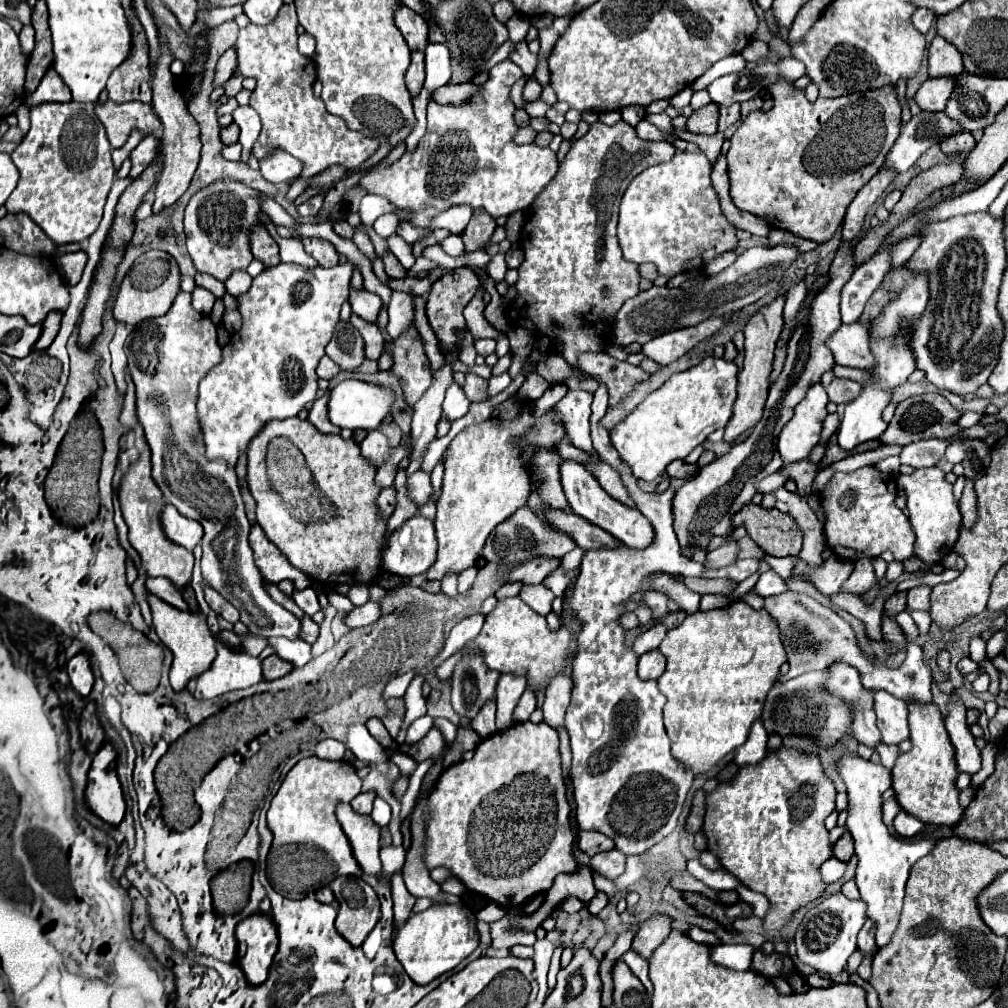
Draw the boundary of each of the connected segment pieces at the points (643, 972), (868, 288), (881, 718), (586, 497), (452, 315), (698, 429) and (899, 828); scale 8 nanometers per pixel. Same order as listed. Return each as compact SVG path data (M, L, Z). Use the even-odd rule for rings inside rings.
M628 950L622 954L622 960L630 966L630 970L640 978L640 982L646 986L646 992L648 992L648 1000L650 1000L650 994L652 994L652 982L648 978L648 960L644 960L638 952L634 950Z
M884 250L882 254L872 256L868 262L860 264L854 270L852 278L842 288L840 314L842 314L844 324L856 322L860 318L860 314L862 314L866 302L870 300L872 292L880 286L880 280L888 272L888 268L890 268L888 262L890 262L890 252Z
M880 690L874 694L874 712L884 744L900 744L910 736L908 710L904 700Z
M562 460L560 464L560 480L562 480L562 488L564 488L564 494L570 502L570 508L572 512L576 512L578 516L590 520L592 524L600 526L602 530L610 532L616 540L628 544L630 548L646 548L650 546L652 538L654 538L654 530L648 522L648 518L638 512L638 510L632 510L632 508L624 508L624 504L612 500L602 488L600 484L596 484L596 478L578 462L574 460Z
M462 266L458 270L452 270L450 274L446 274L440 280L434 282L434 286L430 290L430 296L428 296L428 302L426 302L426 316L428 316L428 322L430 322L434 334L436 334L438 342L440 342L440 350L444 354L446 352L460 350L458 332L466 328L462 310L474 298L474 294L476 294L478 288L480 288L480 280L478 280L478 276L468 266Z
M708 356L690 370L672 374L666 384L646 396L620 424L610 430L612 446L638 480L656 480L674 460L684 460L710 432L724 428L736 400L738 366Z
M900 810L900 812L898 812L898 816L894 818L894 828L896 828L896 832L898 832L898 834L912 837L914 834L922 832L922 830L926 828L926 824L924 824L922 820L916 820L916 818L914 818L914 816L910 816L908 812Z

